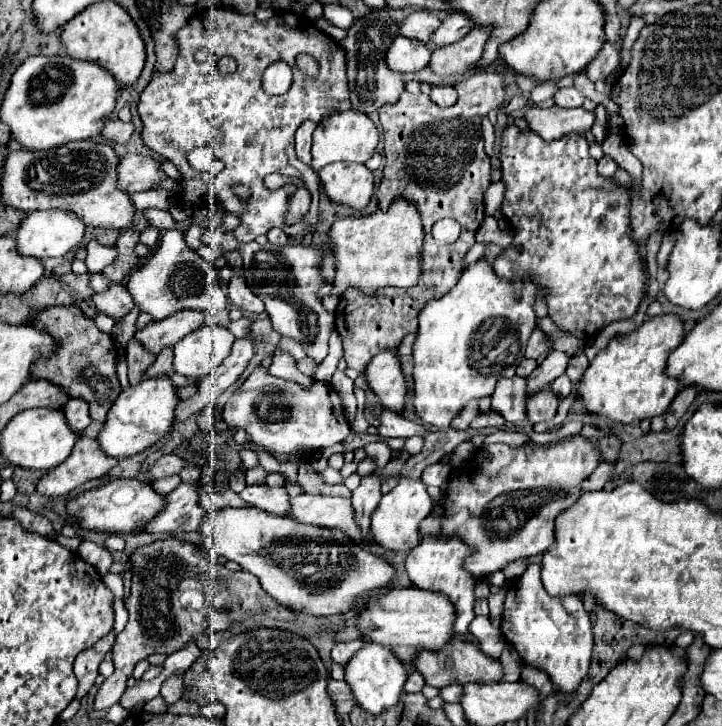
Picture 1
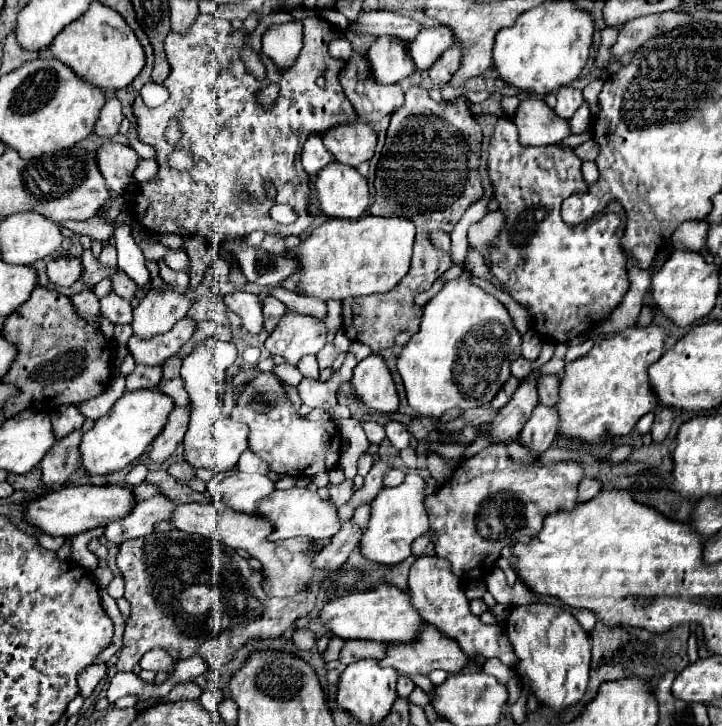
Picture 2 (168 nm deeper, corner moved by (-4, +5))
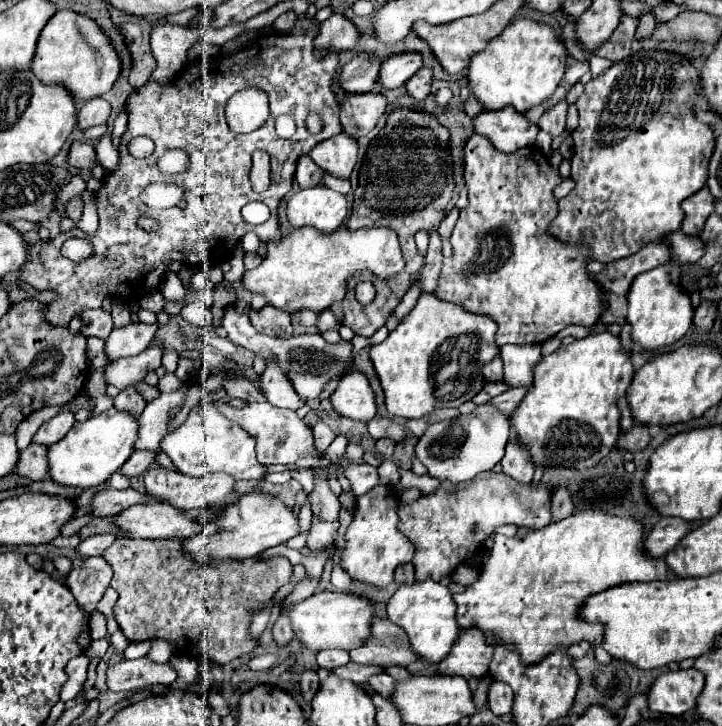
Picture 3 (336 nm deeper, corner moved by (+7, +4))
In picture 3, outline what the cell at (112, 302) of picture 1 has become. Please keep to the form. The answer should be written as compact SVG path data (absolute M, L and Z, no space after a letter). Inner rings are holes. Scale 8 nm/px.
M103 308L83 312L83 326L81 326L83 336L97 336L97 338L107 340L111 330L113 330L111 312L107 312Z

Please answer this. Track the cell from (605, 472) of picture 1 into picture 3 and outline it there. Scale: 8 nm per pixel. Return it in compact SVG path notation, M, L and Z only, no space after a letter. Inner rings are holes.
M557 488L553 494L553 520L563 520L573 512L573 498L569 496L569 488Z

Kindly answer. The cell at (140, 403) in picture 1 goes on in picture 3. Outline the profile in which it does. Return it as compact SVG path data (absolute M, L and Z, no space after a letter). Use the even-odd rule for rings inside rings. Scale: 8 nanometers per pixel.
M109 408L101 414L93 414L85 422L75 422L63 440L49 446L49 474L55 482L65 486L99 486L127 462L135 450L137 438L139 420L131 412Z

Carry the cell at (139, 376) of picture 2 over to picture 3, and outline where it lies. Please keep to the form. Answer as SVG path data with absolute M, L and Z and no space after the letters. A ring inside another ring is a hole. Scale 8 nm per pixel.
M129 386L129 388L121 390L121 392L113 398L113 404L115 404L117 408L125 408L125 410L133 412L133 416L139 418L147 402L143 400L143 396L139 394L139 390L137 390L135 386Z

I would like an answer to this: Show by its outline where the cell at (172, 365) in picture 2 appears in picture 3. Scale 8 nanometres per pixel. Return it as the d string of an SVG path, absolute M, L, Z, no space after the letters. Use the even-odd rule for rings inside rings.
M165 374L165 376L161 376L159 378L159 384L157 384L157 388L161 390L161 392L171 392L171 390L175 390L175 388L179 388L181 386L181 382L179 382L179 378L175 376L175 374Z

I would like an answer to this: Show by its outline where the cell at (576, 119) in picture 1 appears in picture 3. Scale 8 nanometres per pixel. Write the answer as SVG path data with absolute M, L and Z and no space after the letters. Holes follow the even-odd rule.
M501 108L493 112L481 112L475 120L475 132L487 136L501 152L515 152L535 144L539 126L529 122L525 114L515 108Z

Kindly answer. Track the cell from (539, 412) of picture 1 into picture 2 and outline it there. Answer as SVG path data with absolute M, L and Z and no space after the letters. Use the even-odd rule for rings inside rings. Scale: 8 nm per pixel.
M536 405L532 417L526 421L520 433L520 445L530 449L534 457L540 457L556 437L556 409Z

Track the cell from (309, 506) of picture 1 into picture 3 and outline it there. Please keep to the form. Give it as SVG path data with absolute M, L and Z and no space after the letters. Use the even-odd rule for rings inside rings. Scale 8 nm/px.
M247 494L241 496L237 502L225 508L225 512L215 520L217 534L197 534L183 540L183 548L193 552L199 564L209 564L211 558L253 558L271 546L279 546L289 538L299 534L299 518L297 512L285 506L273 494Z

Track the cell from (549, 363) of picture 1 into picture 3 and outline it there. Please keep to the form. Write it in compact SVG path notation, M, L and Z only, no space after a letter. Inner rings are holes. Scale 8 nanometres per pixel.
M483 404L471 414L461 414L449 422L437 422L429 426L417 442L417 458L427 468L429 476L459 484L491 470L503 458L511 430L513 426L509 424L507 414L497 412L493 404Z

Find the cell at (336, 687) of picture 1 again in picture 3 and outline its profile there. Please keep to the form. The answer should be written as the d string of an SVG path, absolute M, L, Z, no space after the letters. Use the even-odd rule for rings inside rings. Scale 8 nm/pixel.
M307 670L301 674L299 681L302 696L310 703L319 687L319 677L315 670Z

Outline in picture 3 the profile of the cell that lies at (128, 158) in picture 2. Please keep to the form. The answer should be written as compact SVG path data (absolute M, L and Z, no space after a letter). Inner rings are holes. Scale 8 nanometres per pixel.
M73 142L71 150L69 150L67 162L71 166L75 166L81 172L81 176L85 176L85 178L91 178L93 176L93 170L99 166L97 152L87 142Z

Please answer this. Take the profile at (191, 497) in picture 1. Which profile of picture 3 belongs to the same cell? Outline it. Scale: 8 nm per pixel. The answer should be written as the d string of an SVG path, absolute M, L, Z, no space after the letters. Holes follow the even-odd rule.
M95 534L95 536L85 538L77 546L77 550L81 556L101 556L113 542L115 542L113 534Z

